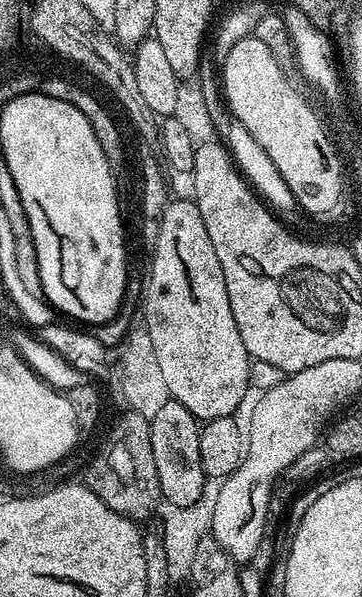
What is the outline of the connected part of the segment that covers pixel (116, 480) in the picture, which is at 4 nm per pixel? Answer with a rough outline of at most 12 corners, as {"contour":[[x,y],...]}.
{"contour":[[125,412],[82,481],[144,523],[162,505],[152,426]]}

